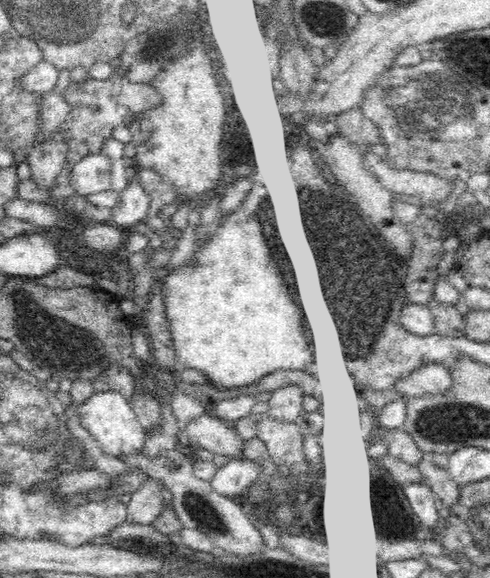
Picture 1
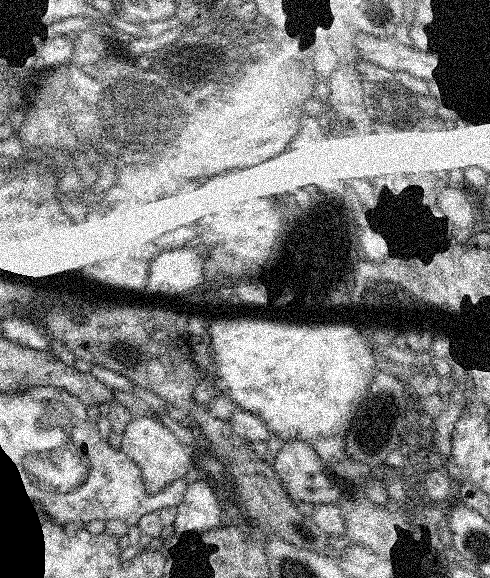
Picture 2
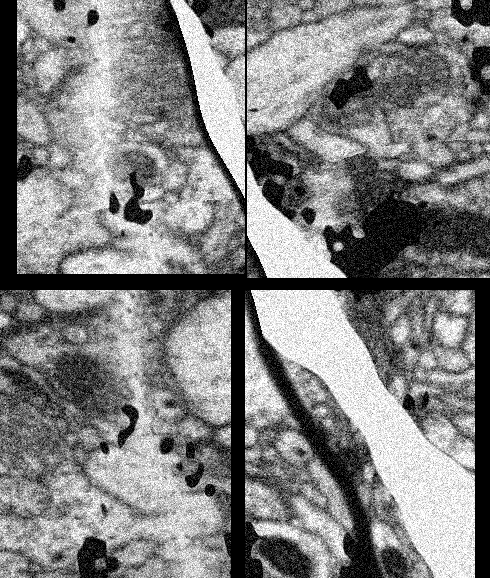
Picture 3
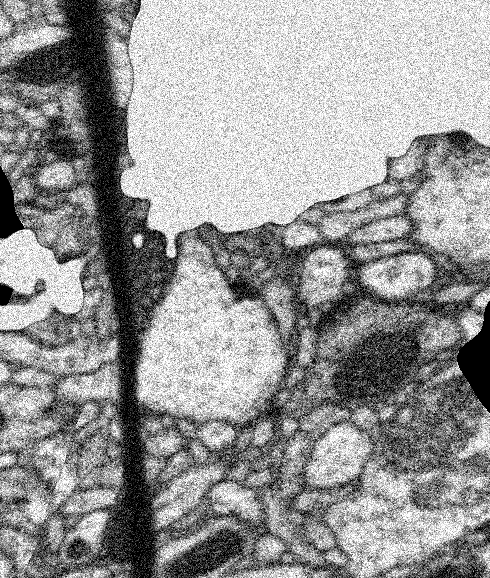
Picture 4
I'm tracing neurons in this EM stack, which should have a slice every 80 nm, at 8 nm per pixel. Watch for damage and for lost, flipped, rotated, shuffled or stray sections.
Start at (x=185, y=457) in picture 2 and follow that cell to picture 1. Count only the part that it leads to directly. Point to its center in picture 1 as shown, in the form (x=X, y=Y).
(x=108, y=416)

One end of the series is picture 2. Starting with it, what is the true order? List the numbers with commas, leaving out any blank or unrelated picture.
2, 3, 4, 1

